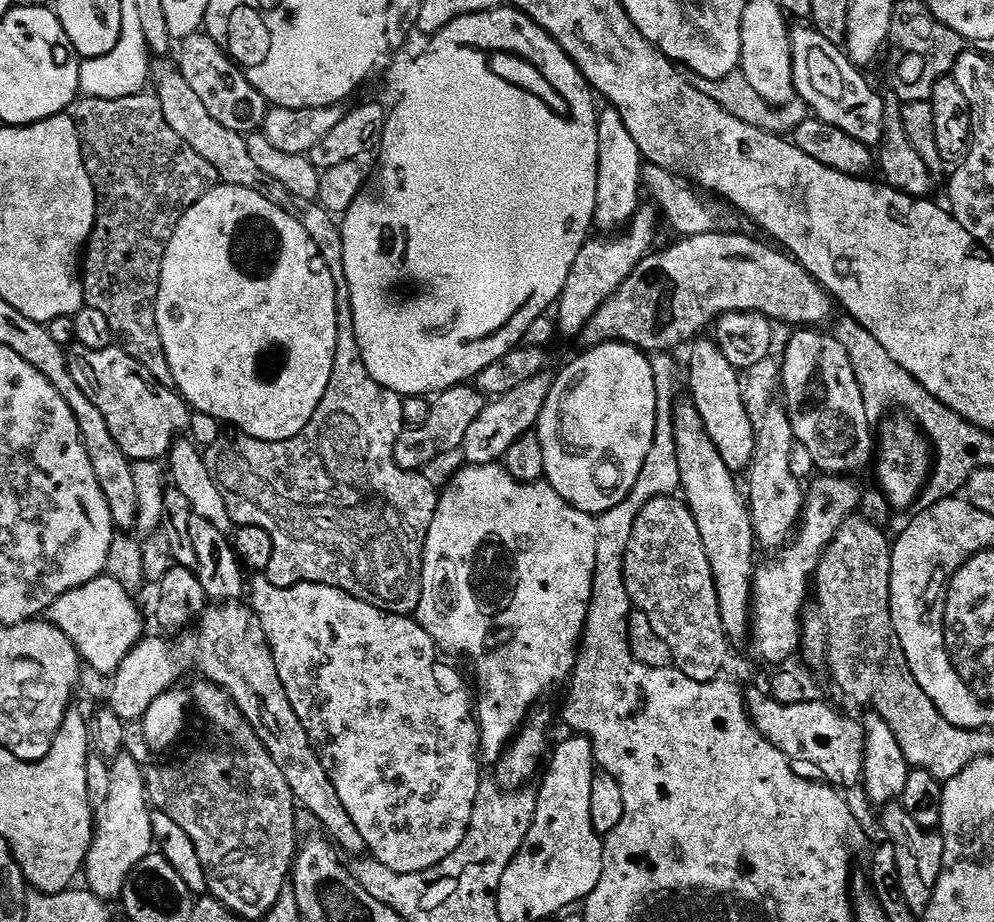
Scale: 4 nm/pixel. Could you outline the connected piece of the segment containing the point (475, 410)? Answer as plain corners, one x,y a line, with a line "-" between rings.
459,384
457,388
451,388
439,393
431,401
428,413
421,418
420,424
413,428
408,428
397,435
392,446
392,463
407,472
419,473
420,468
435,462
439,456
444,456
447,452
452,452
463,445
467,438
467,430
480,414
486,403
485,397
476,391
475,387
468,384

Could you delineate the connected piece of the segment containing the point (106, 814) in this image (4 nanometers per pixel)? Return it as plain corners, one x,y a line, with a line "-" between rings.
110,764
108,773
104,776
104,784
95,785
94,796
100,799
96,808
96,829
92,832
92,845
84,856
84,880
87,891
93,892
97,898
105,902
115,901
120,891
124,889
124,879
134,870
139,860
149,855
148,832
144,829
144,812
140,807
145,807
144,772
142,768
132,768
132,764

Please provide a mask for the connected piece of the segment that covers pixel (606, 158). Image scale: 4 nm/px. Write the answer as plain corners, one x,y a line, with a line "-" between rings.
601,107
600,121
595,121
598,162
596,163
596,218
597,229
604,234
625,227
636,213
642,196
642,157
638,146
626,130
618,113
612,108

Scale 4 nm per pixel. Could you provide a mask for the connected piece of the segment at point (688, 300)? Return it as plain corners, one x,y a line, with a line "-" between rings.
722,230
680,238
676,241
678,241
677,244
672,244
669,248
662,249
661,252
657,252
656,250
645,256
626,280
618,286
616,292
586,322
584,328
581,329
578,335
578,340
584,343
583,347
585,349
596,348
600,344
629,344
640,349
645,354
668,354
673,351
671,348
676,348
679,344
686,343
685,345
687,345
689,342
695,341
703,333
700,331
704,327
705,331
722,314
730,314
731,312
757,312
759,316
764,316
769,322
775,322
777,325
780,323
796,324
792,326
820,326
820,323
831,314
832,308
834,309
833,301
830,299
828,293
817,284
813,276
806,272
800,264
796,263
791,255
785,254
783,251
777,250
767,243
764,243
765,245
759,244
758,241
751,240
748,236
739,236
736,232
722,232

